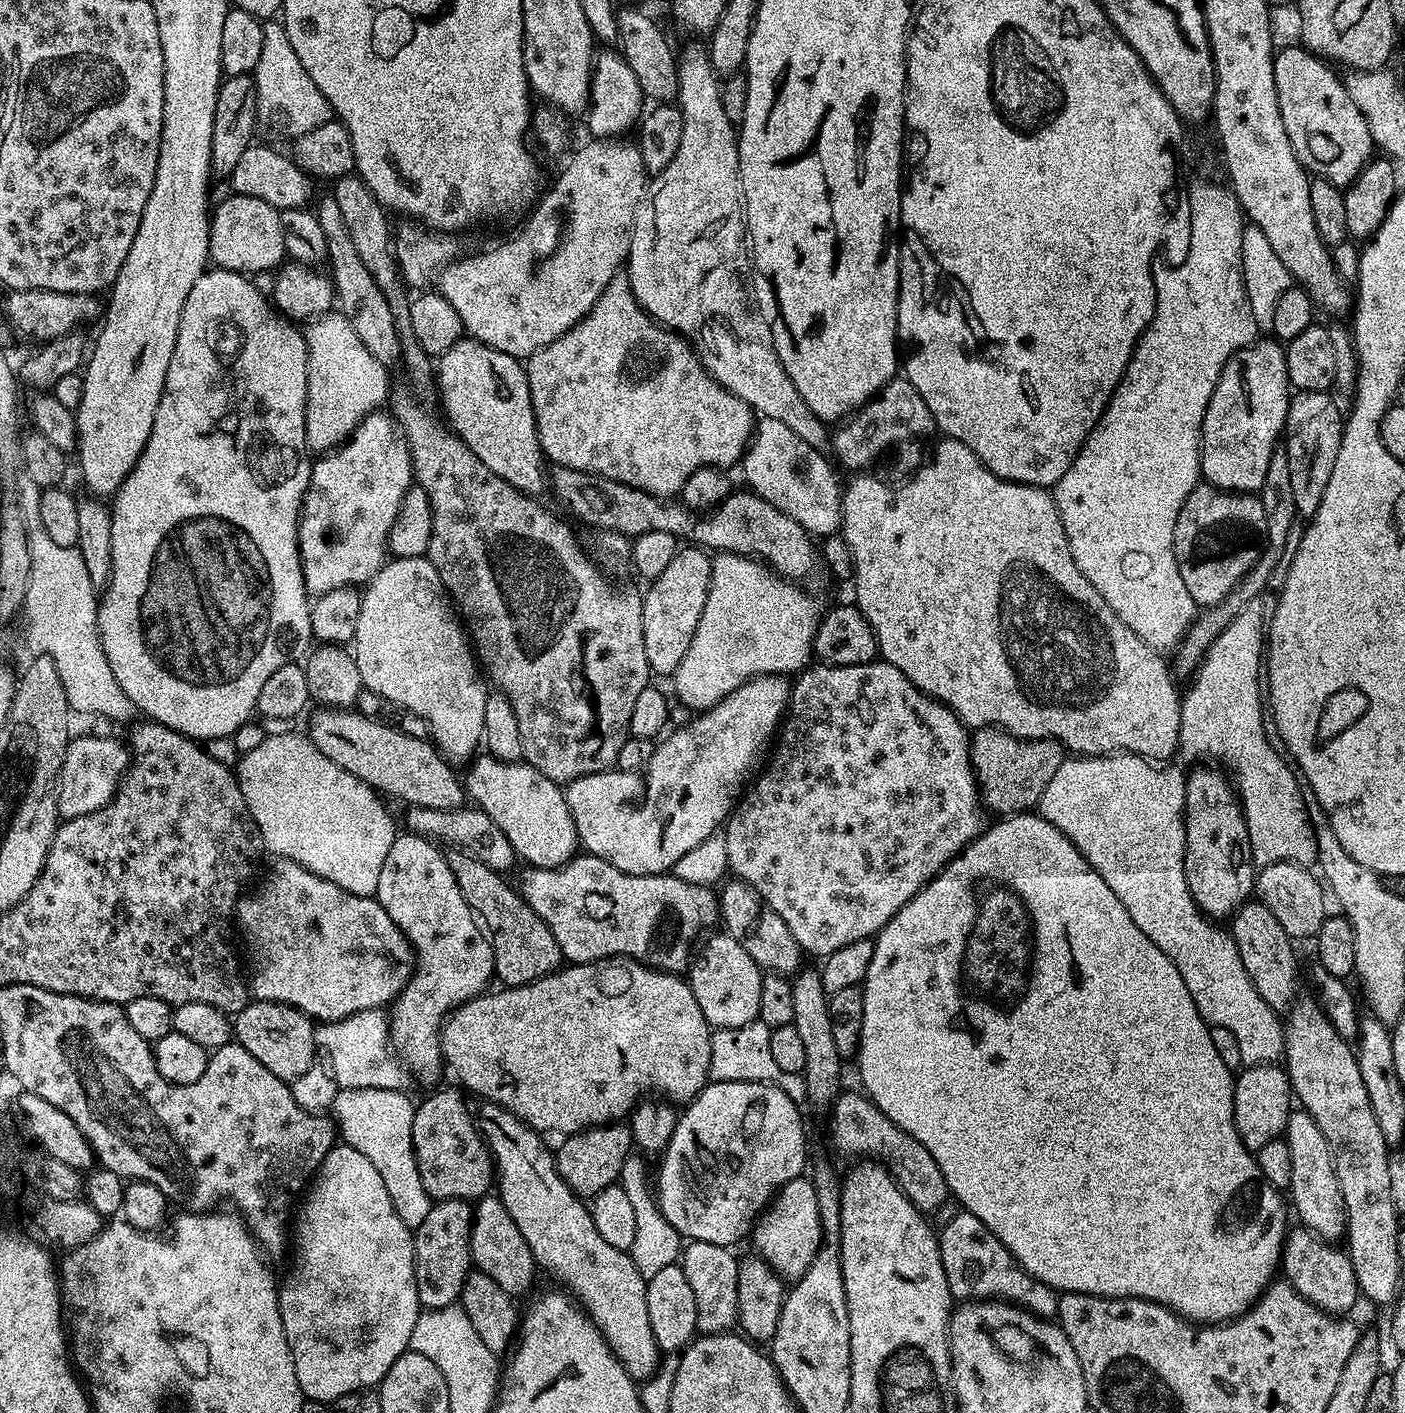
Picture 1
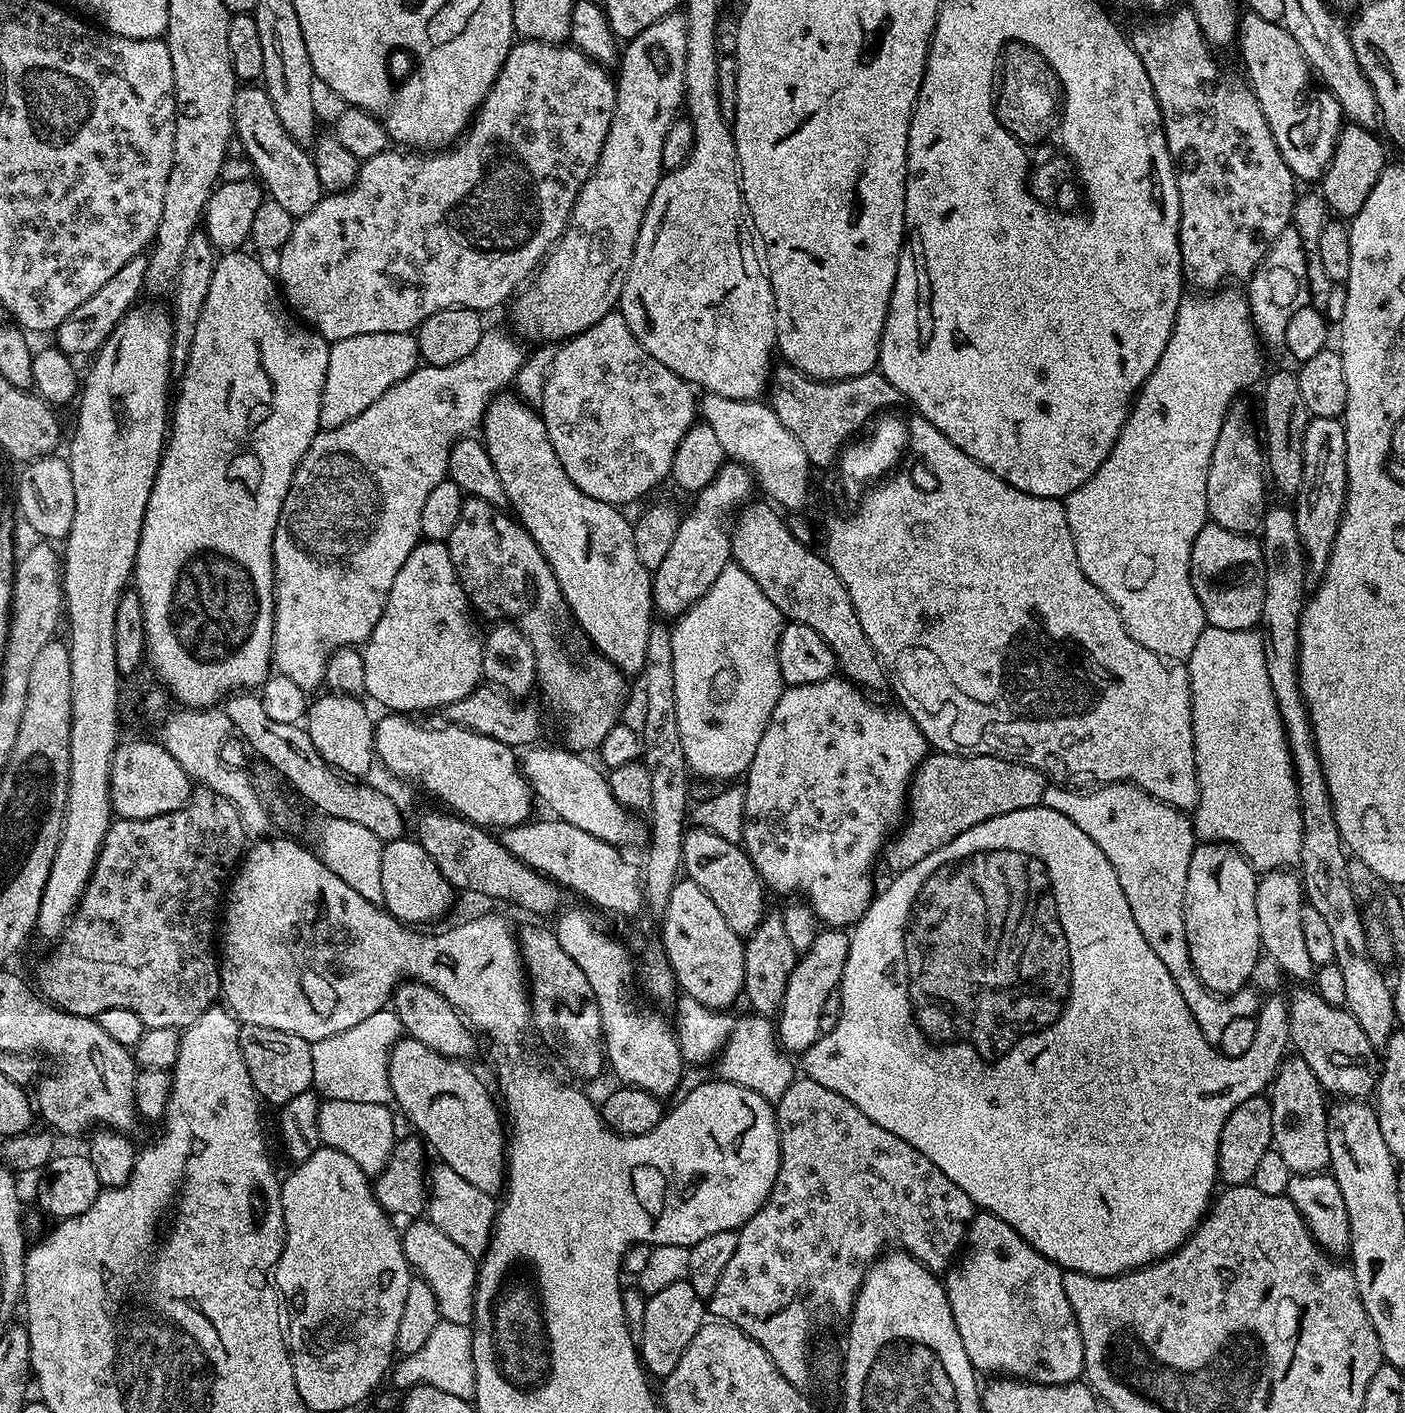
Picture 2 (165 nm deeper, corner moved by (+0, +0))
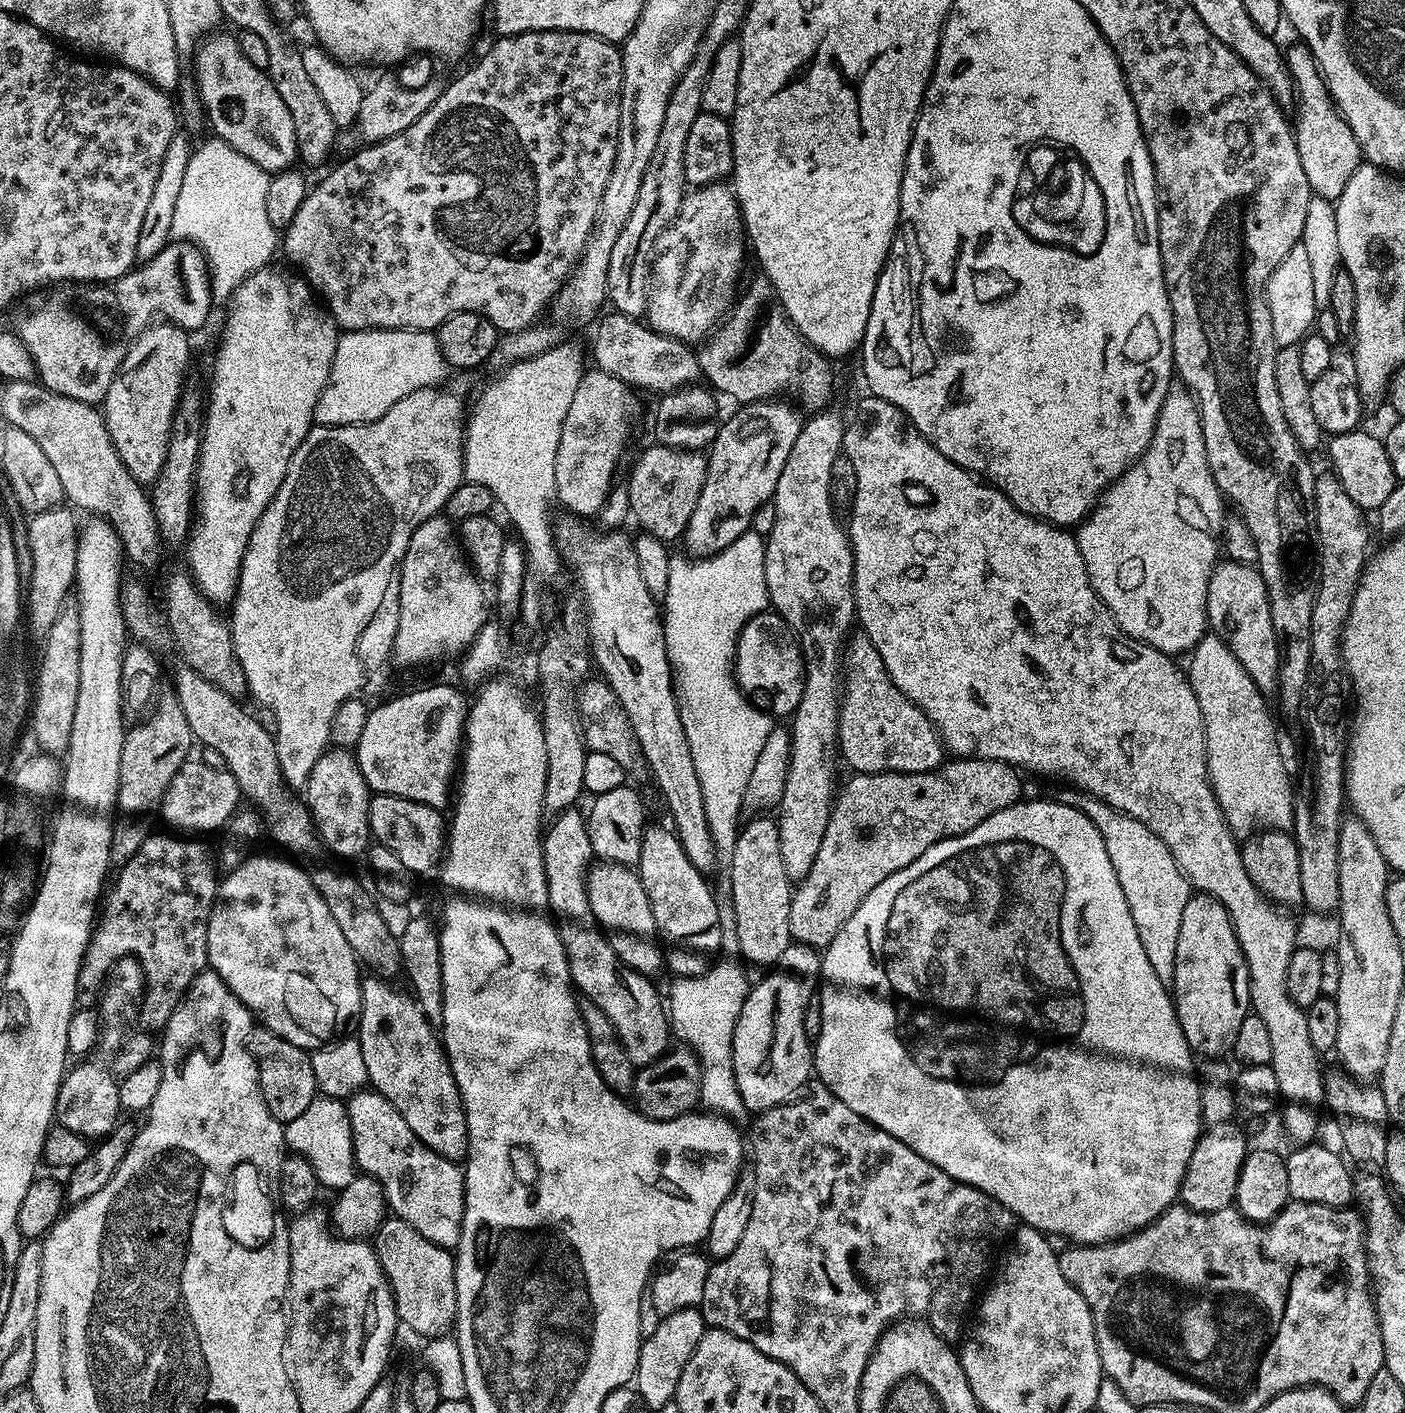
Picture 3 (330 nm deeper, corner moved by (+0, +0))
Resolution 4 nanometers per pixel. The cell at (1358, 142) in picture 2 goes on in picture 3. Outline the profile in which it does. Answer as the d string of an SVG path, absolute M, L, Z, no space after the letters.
M1295 42L1284 52L1284 64L1292 76L1294 89L1294 135L1298 146L1298 158L1302 158L1302 170L1306 170L1306 182L1310 182L1313 196L1321 196L1335 202L1346 190L1346 182L1362 163L1358 138L1336 109L1336 103L1328 92L1324 76L1320 73L1314 54L1302 42Z

